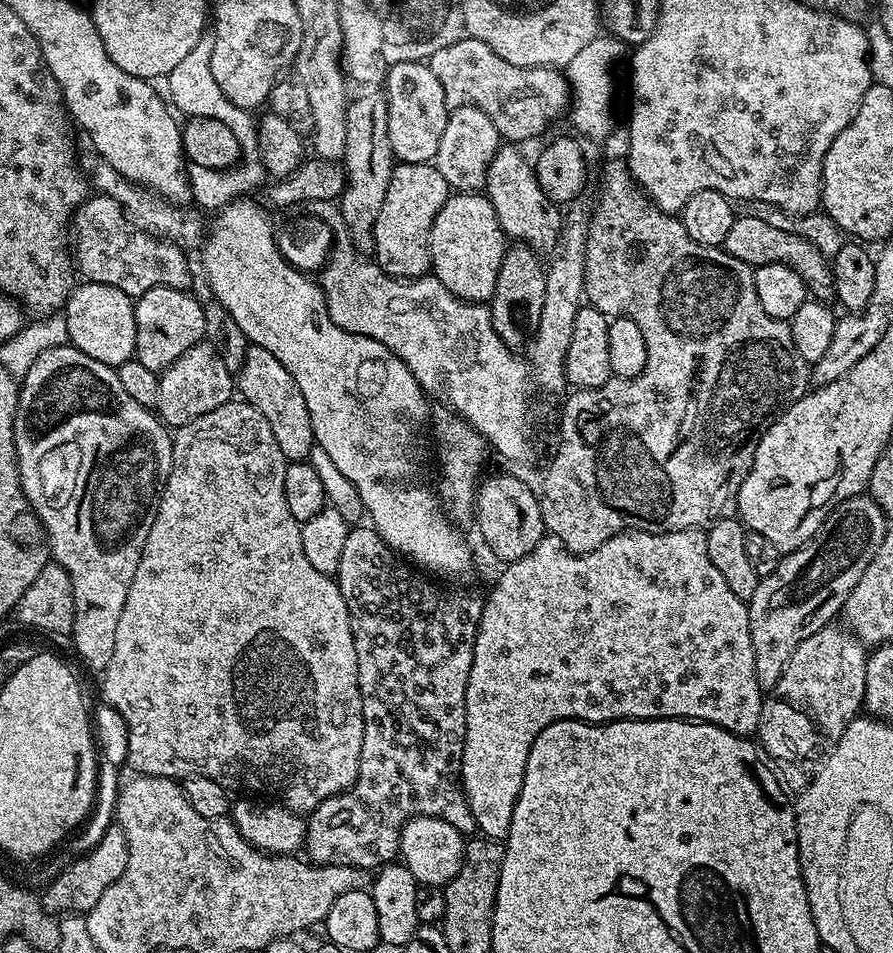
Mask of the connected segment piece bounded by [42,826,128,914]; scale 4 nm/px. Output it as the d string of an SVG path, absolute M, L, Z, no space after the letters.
M111 826L96 846L73 859L68 867L50 882L50 886L43 890L44 908L53 914L87 914L94 902L98 902L98 898L106 894L108 887L118 882L118 878L122 878L122 870L126 870L127 861L126 834L118 826Z

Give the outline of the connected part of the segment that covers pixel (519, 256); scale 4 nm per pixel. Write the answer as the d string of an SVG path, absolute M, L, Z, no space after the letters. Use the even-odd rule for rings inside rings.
M512 242L504 249L502 266L498 270L498 282L494 286L494 294L490 301L490 311L494 330L498 330L498 338L508 348L520 350L520 347L527 345L530 340L530 334L536 331L539 319L542 318L542 306L545 305L547 274L545 272L546 264L540 261L537 249L531 248L523 242Z

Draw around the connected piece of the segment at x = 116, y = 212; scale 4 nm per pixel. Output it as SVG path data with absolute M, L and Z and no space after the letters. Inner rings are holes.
M89 195L73 216L70 232L74 237L75 267L89 284L114 286L133 298L158 286L185 290L193 287L185 249L136 227L120 204L109 196Z

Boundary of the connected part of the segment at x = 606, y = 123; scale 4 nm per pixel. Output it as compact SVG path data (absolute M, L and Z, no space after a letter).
M598 34L578 54L574 54L570 65L570 117L572 124L588 140L604 140L612 132L616 124L616 108L612 99L616 96L616 84L613 73L617 71L618 62L610 62L608 68L608 54L616 52L616 46L610 44L610 34Z

